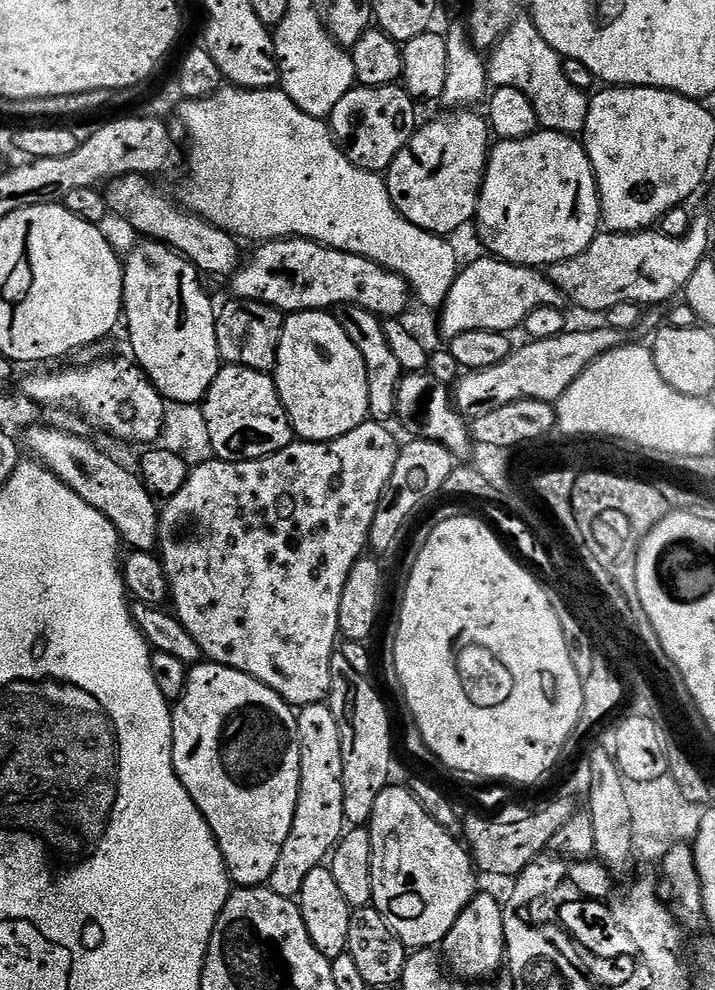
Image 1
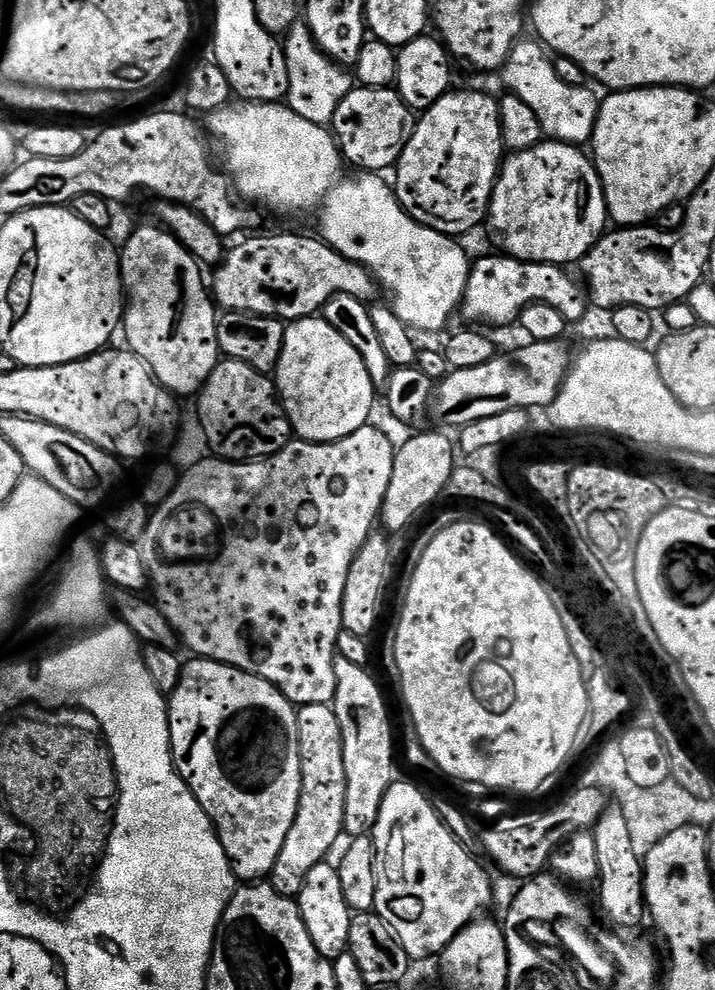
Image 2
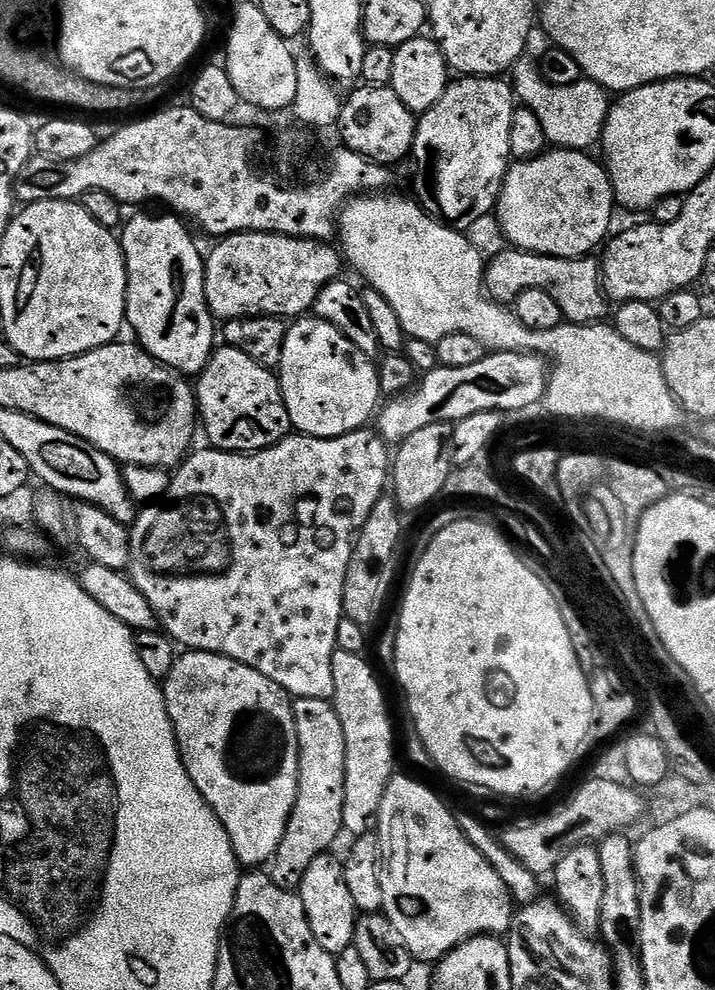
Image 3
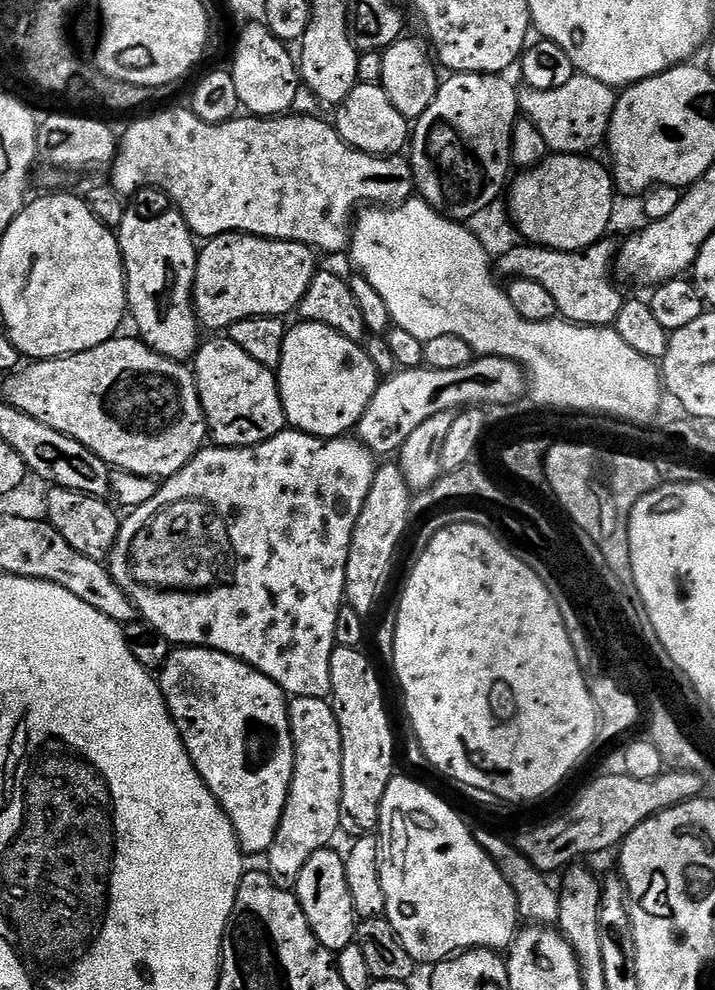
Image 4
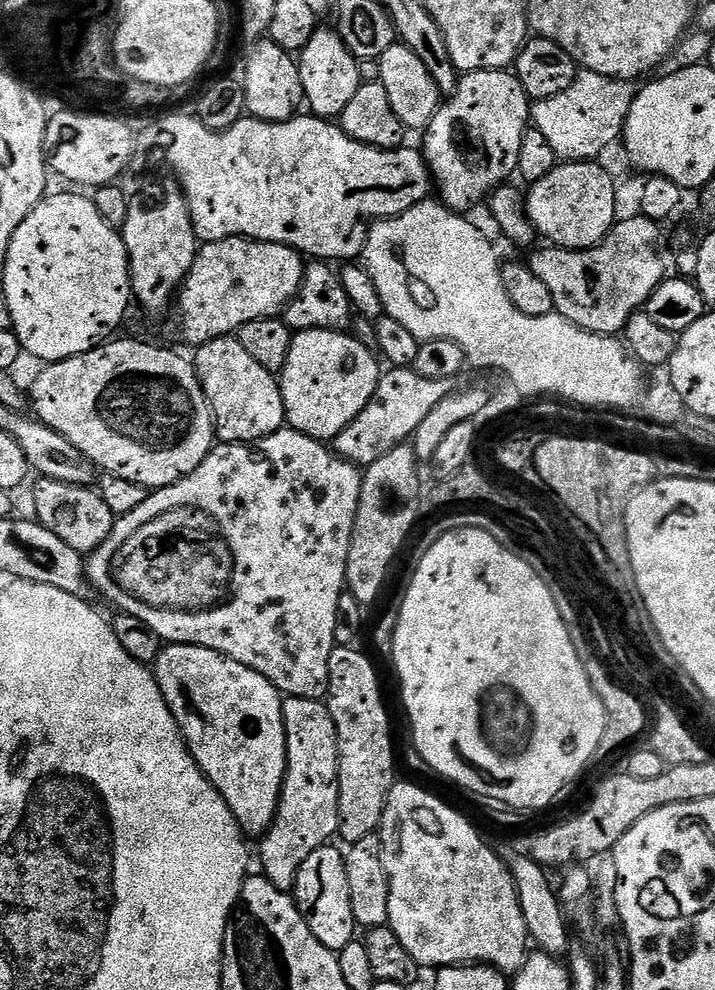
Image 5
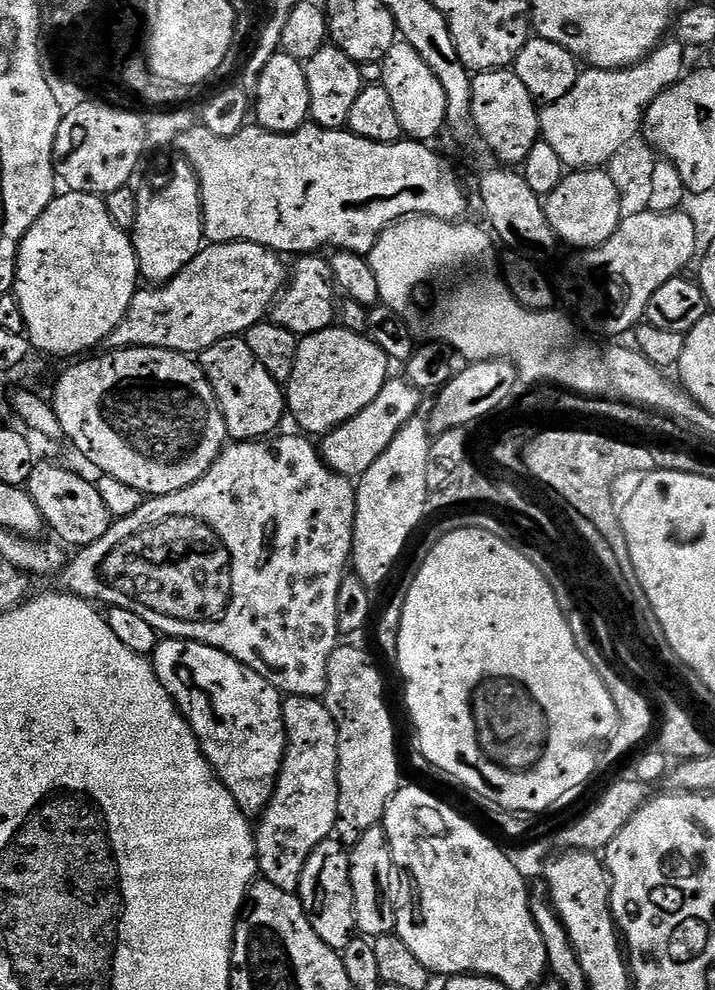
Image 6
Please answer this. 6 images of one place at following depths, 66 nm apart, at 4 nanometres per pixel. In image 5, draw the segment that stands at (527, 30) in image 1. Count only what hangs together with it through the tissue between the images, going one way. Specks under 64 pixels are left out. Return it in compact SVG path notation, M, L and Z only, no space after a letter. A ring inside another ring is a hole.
M581 71L575 82L566 89L562 94L558 94L554 98L550 98L549 100L537 100L535 103L531 105L530 108L530 116L534 121L535 131L541 132L542 135L546 138L546 142L550 142L550 146L554 150L554 154L557 158L564 162L592 162L597 158L600 158L600 155L603 154L604 151L607 150L608 147L611 146L612 143L619 141L621 137L624 135L624 128L627 122L627 118L629 116L629 112L633 106L634 92L628 88L628 86L622 86L621 81L618 80L610 80L607 76L599 76L598 74L594 74L593 72Z

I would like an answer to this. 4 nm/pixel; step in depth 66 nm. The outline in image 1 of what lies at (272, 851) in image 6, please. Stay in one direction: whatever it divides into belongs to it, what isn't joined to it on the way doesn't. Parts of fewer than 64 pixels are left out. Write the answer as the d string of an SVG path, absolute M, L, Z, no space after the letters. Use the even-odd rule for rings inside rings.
M327 703L305 704L296 717L296 740L300 743L300 793L298 806L294 810L294 826L290 826L290 838L278 854L278 866L270 874L267 887L274 894L289 898L299 897L302 882L310 870L321 867L331 857L333 848L340 842L346 831L344 818L344 775L342 774L342 734L338 734L338 722Z

